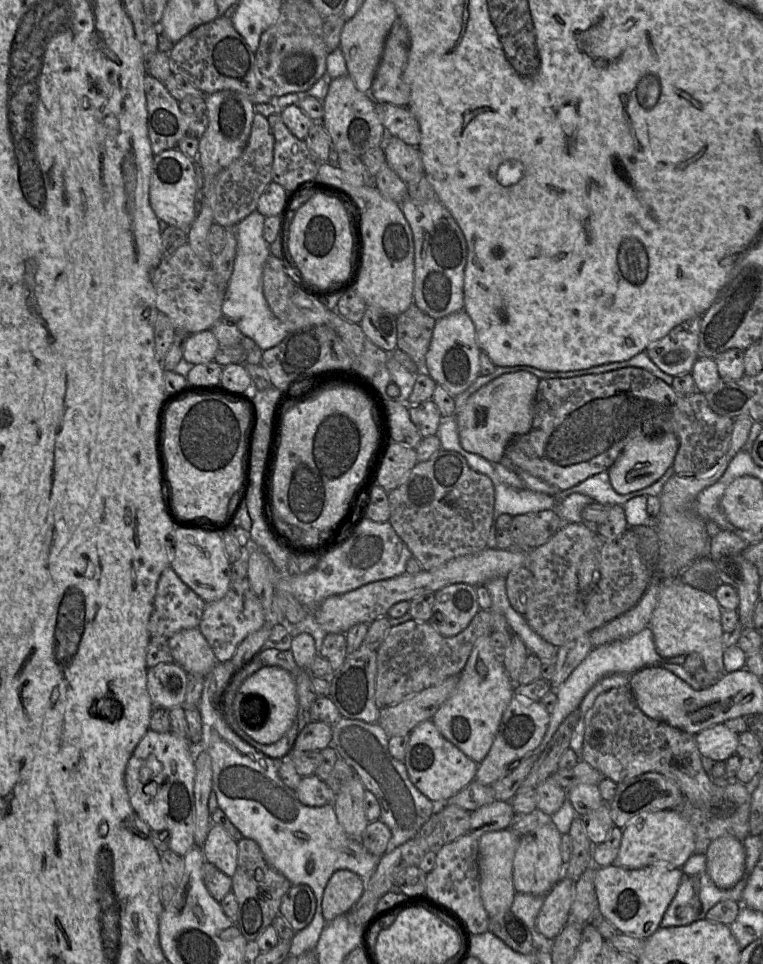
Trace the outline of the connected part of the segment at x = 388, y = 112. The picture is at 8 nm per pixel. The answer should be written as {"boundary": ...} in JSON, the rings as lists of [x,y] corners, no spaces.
{"boundary":[[[376,103],[377,114],[387,136],[396,137],[408,145],[417,147],[420,142],[419,125],[408,107],[389,103]]]}

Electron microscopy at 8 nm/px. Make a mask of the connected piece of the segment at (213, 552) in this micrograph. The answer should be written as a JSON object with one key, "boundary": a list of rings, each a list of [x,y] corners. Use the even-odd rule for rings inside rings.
{"boundary":[[[174,527],[170,566],[205,603],[222,599],[230,588],[231,563],[225,553],[223,537],[220,534]]]}

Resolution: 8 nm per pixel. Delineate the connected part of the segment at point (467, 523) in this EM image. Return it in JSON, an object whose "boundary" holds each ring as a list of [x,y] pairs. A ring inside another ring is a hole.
{"boundary":[[[440,448],[426,461],[417,462],[402,484],[388,493],[388,501],[390,524],[425,571],[487,548],[487,539],[494,523],[494,486],[490,478],[473,470],[456,451]]]}

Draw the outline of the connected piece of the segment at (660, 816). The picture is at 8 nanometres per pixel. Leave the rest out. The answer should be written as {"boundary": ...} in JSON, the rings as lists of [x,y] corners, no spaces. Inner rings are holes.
{"boundary":[[[677,809],[643,814],[621,829],[621,844],[614,864],[624,868],[638,869],[653,864],[680,868],[695,852],[695,832]]]}

